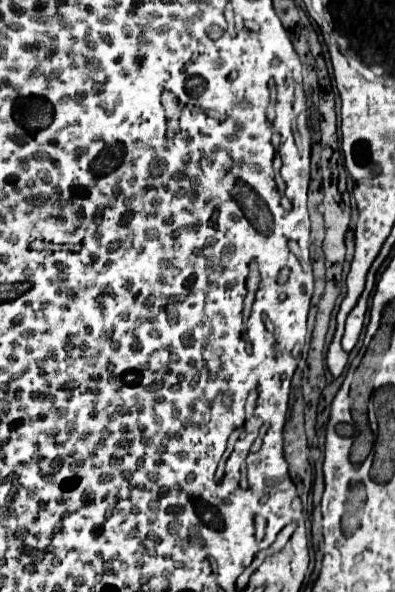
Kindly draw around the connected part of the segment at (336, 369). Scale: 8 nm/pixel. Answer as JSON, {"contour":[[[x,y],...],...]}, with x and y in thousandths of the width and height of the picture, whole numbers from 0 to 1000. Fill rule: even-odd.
{"contour":[[[853,563],[833,593],[828,593],[828,620],[843,630],[843,637],[858,637],[868,630],[878,610],[884,610],[884,596],[863,586],[863,566]]]}

